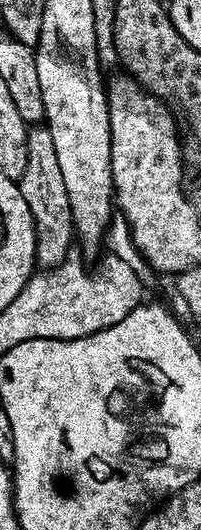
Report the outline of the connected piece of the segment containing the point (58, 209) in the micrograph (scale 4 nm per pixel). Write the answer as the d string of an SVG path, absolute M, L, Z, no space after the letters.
M34 125L26 132L28 145L28 165L24 165L24 173L18 183L24 201L28 201L28 209L32 213L34 232L36 233L35 264L39 268L59 267L71 254L70 242L75 242L72 209L68 205L68 189L64 189L64 176L60 174L60 165L56 158L56 145L52 141L52 133L44 125Z

